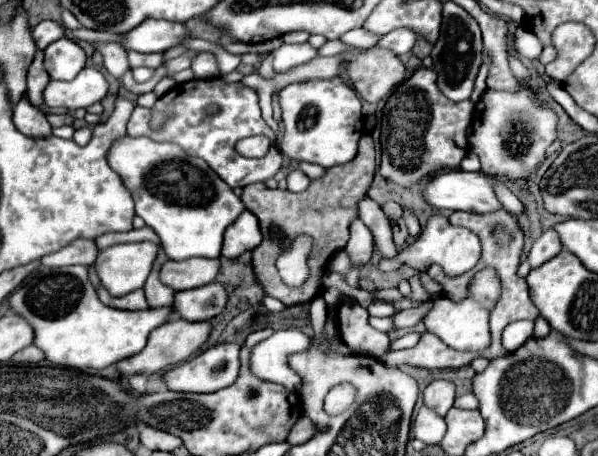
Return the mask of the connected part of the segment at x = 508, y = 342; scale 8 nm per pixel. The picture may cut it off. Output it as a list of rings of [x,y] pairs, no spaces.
[[[519,320],[519,322],[511,322],[505,330],[503,330],[503,336],[501,336],[501,342],[503,342],[503,348],[507,352],[513,352],[517,350],[523,342],[527,342],[529,338],[533,336],[533,322],[529,320]]]

